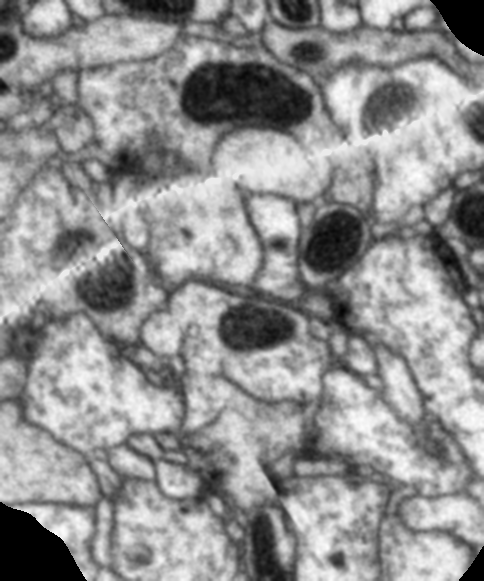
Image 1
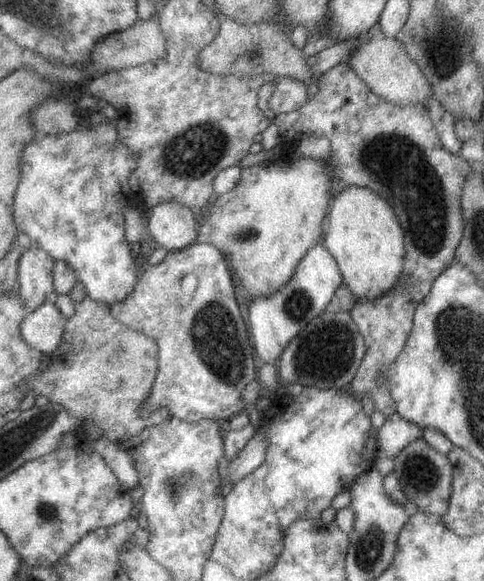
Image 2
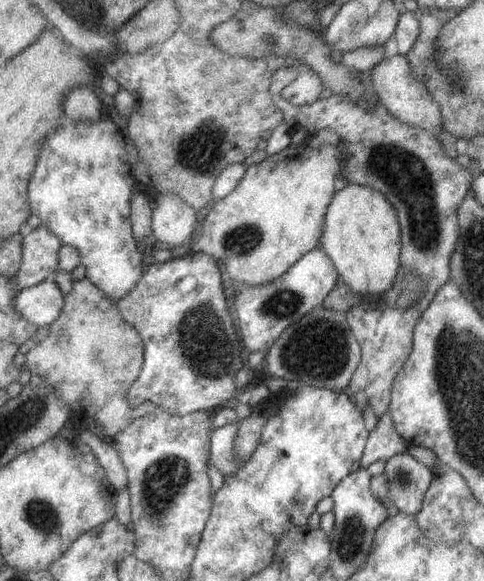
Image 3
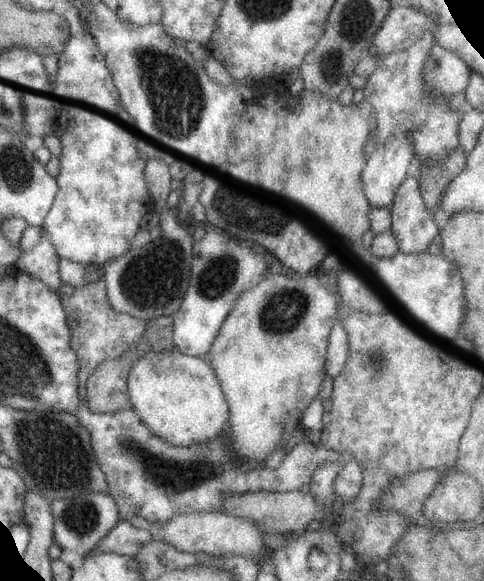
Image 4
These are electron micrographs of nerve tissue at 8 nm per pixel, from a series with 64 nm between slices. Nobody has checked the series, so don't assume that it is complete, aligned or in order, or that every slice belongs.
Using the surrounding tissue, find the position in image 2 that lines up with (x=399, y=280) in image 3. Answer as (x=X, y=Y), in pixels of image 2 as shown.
(x=403, y=274)

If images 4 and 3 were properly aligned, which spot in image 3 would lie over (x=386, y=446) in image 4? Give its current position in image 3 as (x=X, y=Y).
(x=237, y=81)

